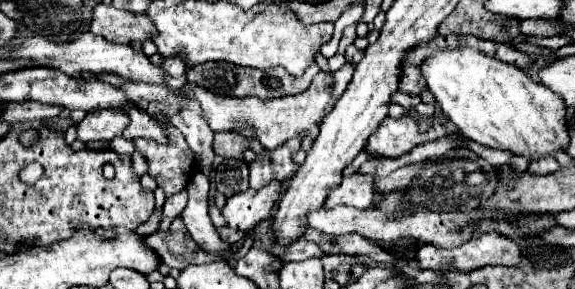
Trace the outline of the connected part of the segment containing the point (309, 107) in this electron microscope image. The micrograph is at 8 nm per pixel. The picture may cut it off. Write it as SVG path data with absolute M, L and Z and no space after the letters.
M320 71L310 89L300 93L300 95L290 95L290 97L280 97L280 99L270 99L262 101L258 97L222 97L214 95L210 91L204 91L202 87L188 85L188 95L196 97L202 103L202 113L210 125L212 131L228 131L236 123L248 123L250 127L256 129L256 139L266 147L266 149L276 149L284 141L292 137L316 137L320 131L322 119L332 111L334 107L334 97L332 97L332 87L334 87L334 75Z

